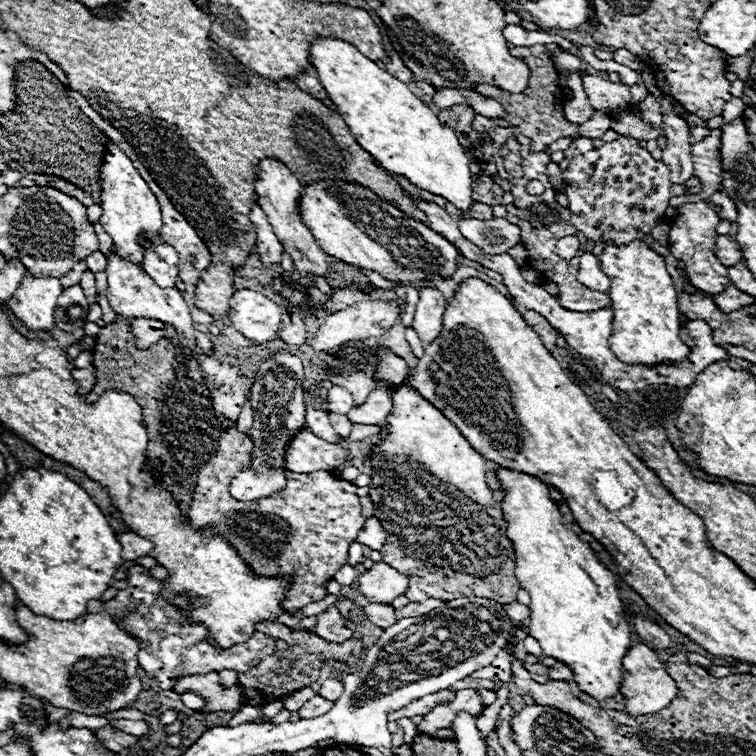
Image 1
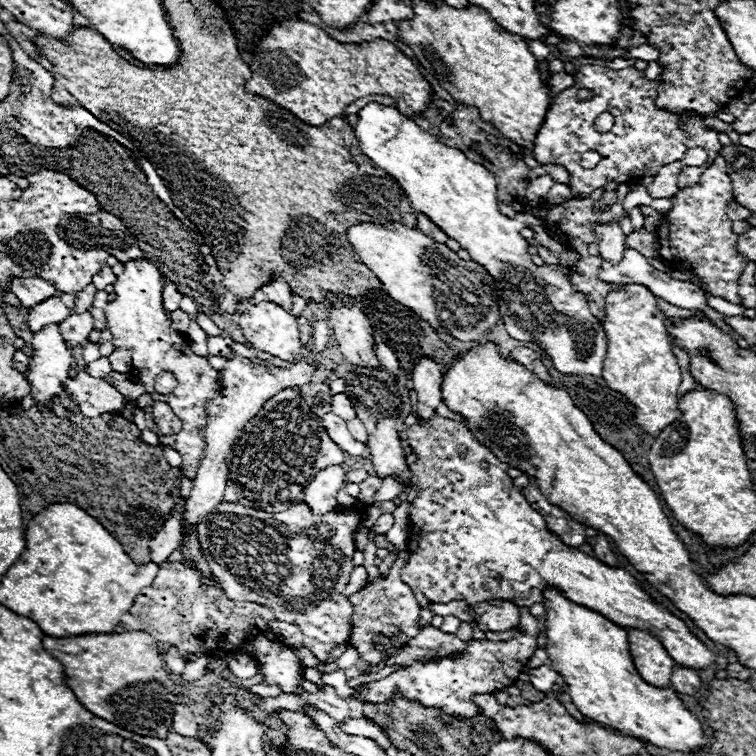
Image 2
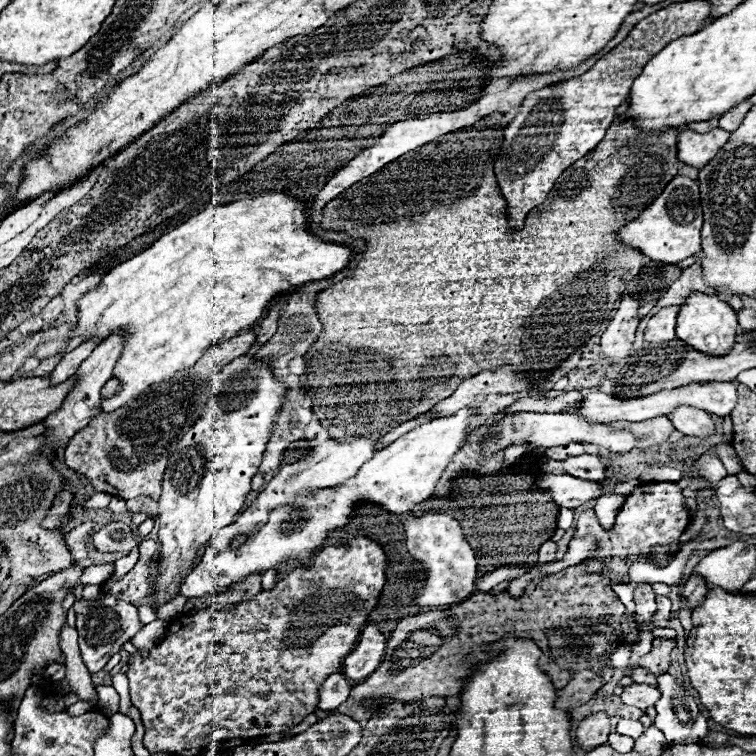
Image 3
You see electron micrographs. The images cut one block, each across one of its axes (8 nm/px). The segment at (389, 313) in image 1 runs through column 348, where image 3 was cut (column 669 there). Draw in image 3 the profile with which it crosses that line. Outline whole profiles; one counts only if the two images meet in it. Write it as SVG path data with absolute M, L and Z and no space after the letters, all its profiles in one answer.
M668 306L662 308L660 312L656 312L644 332L646 342L670 342L676 338L676 316L678 316L680 306Z

